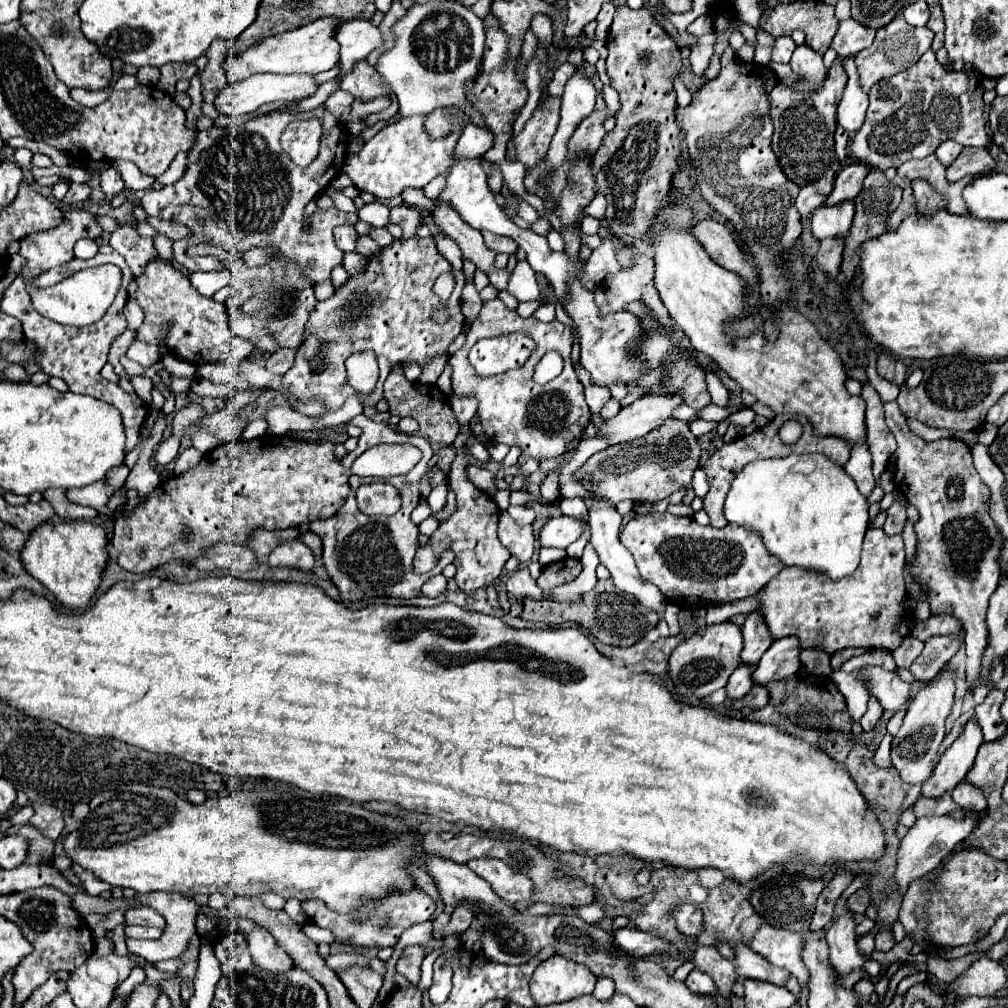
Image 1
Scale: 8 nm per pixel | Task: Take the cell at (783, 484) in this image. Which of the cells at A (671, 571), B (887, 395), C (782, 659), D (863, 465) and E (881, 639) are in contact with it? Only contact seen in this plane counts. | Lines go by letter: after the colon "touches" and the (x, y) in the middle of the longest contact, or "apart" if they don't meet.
A: touches (761, 540)
B: apart
C: apart
D: touches (854, 481)
E: touches (824, 572)

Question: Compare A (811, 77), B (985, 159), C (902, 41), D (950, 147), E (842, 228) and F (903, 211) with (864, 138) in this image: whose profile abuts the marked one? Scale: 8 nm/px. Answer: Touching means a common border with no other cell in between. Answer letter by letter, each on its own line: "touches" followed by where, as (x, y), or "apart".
A: apart
B: touches (975, 146)
C: touches (911, 65)
D: touches (946, 140)
E: apart
F: apart

